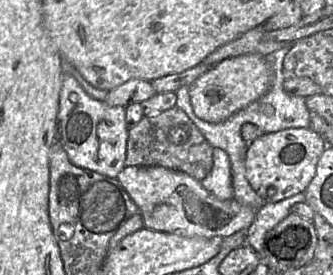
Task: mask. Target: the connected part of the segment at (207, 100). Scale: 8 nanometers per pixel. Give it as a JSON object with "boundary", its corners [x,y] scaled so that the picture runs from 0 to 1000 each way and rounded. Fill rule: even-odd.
{"boundary":[[[739,196],[685,211],[595,280],[568,316],[586,418],[628,447],[661,447],[787,353],[817,302],[820,251],[796,204]]]}

